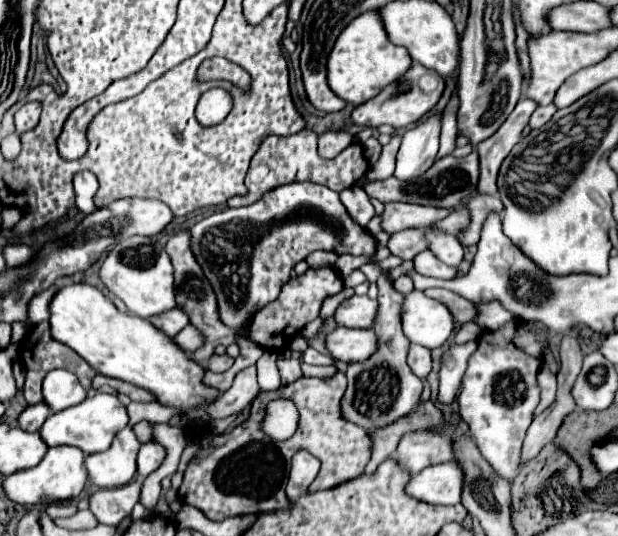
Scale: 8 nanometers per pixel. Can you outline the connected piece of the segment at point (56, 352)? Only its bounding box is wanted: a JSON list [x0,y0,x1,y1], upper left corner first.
[18,321,96,405]

